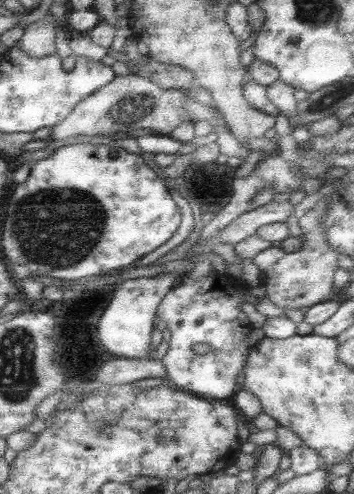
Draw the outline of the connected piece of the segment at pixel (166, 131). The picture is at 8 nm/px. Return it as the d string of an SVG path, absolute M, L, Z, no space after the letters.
M137 75L115 76L114 81L106 86L102 86L102 89L98 89L96 93L90 94L90 97L78 102L78 105L74 106L67 118L64 118L62 122L58 122L56 126L52 127L52 134L49 135L48 141L66 140L77 136L105 136L112 138L118 132L138 133L141 129L146 130L146 128L152 130L153 133L169 136L183 122L190 122L187 114L185 114L186 109L184 109L188 97L188 93L178 90L164 90L149 79L141 78Z

